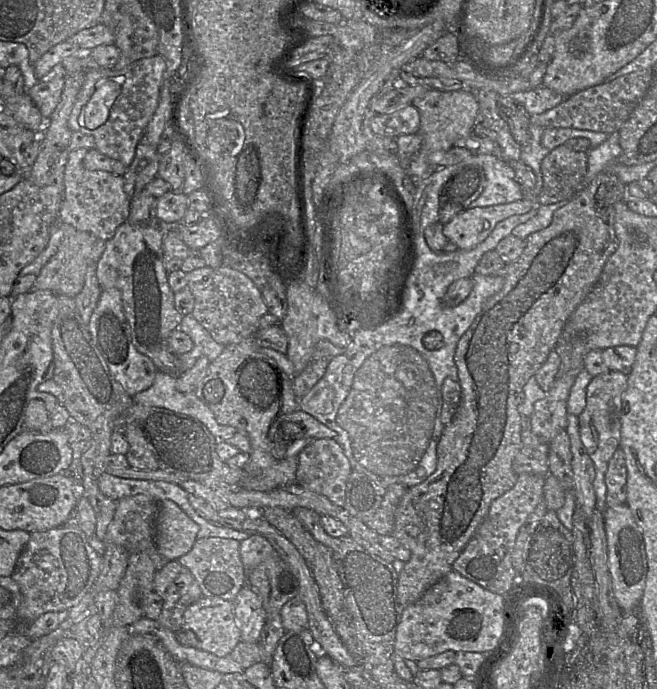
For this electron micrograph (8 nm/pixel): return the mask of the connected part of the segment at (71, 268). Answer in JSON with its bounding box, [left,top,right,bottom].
[31,220,106,298]

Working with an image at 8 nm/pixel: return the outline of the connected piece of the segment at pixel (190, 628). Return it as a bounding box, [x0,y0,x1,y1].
[181,596,241,657]

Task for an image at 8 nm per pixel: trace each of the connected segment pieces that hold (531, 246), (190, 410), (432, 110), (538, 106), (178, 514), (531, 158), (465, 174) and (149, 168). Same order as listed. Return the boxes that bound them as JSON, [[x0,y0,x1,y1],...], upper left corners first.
[[391,169,626,607],[133,371,238,441],[409,89,478,180],[509,62,568,115],[156,502,200,561],[520,124,550,201],[439,165,486,225],[124,136,161,200]]

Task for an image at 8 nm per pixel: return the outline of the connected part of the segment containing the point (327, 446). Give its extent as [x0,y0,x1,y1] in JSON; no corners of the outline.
[296,439,352,507]

